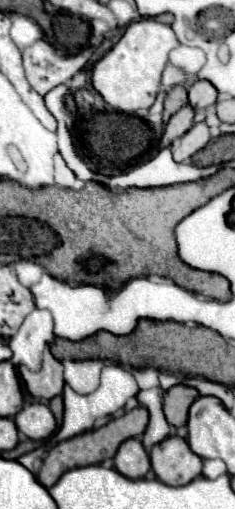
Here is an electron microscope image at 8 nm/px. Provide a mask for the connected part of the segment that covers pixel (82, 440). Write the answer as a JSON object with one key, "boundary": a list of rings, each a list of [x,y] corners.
{"boundary":[[[136,407],[132,409],[130,413],[122,415],[120,419],[114,419],[110,421],[108,425],[96,429],[96,431],[86,431],[82,435],[76,435],[72,439],[66,439],[62,443],[58,443],[50,453],[48,457],[44,459],[42,463],[42,469],[40,469],[40,475],[38,475],[38,481],[44,485],[44,487],[52,487],[62,473],[70,471],[70,469],[76,469],[76,467],[86,467],[86,465],[98,465],[100,461],[104,461],[106,457],[114,457],[116,449],[120,447],[122,441],[126,439],[132,439],[140,433],[144,433],[146,429],[146,423],[148,423],[148,411],[144,407]]]}

